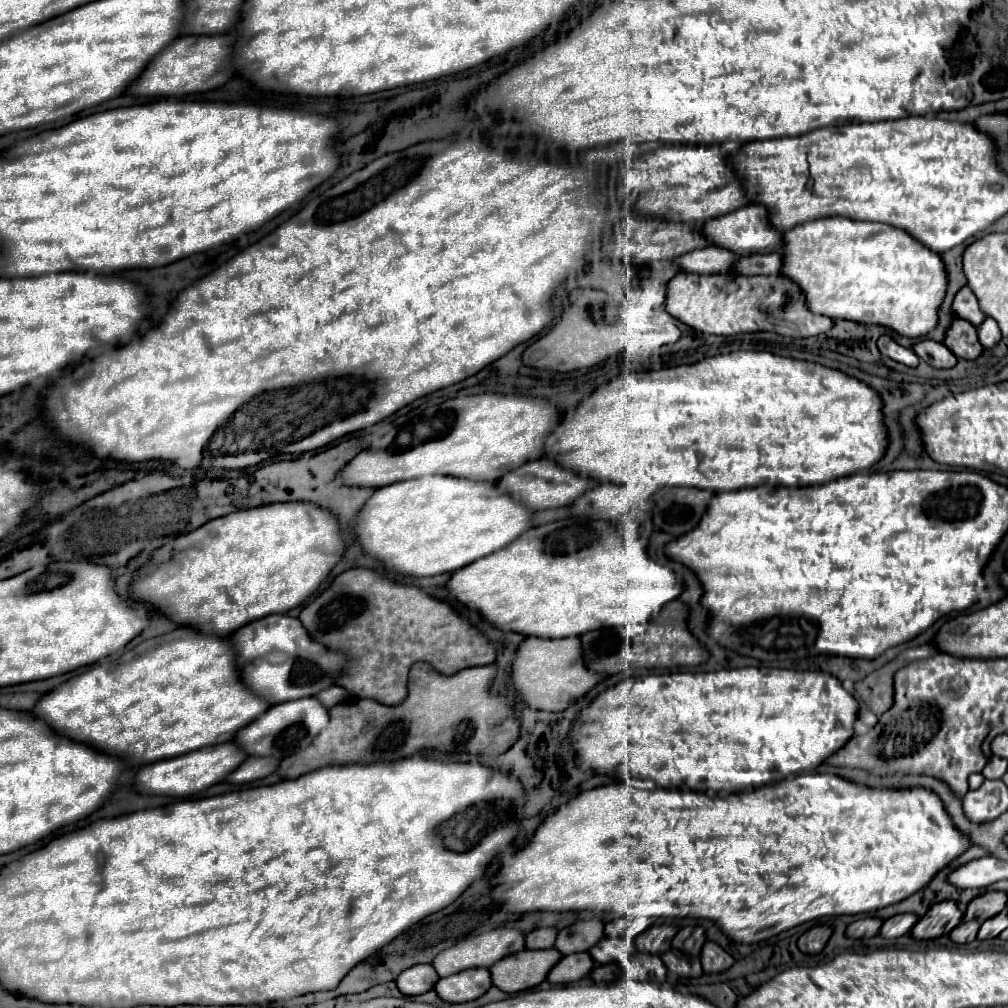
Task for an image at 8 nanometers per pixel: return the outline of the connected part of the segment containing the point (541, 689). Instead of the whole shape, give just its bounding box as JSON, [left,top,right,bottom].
[511,637,601,711]

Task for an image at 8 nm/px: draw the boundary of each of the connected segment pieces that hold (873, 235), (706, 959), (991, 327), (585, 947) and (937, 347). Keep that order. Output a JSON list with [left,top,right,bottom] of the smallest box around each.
[[781,217,947,337],[701,941,735,973],[977,317,1001,347],[555,919,603,955],[913,339,957,369]]

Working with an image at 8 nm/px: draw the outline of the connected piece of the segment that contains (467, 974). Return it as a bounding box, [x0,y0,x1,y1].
[435,967,491,1003]

